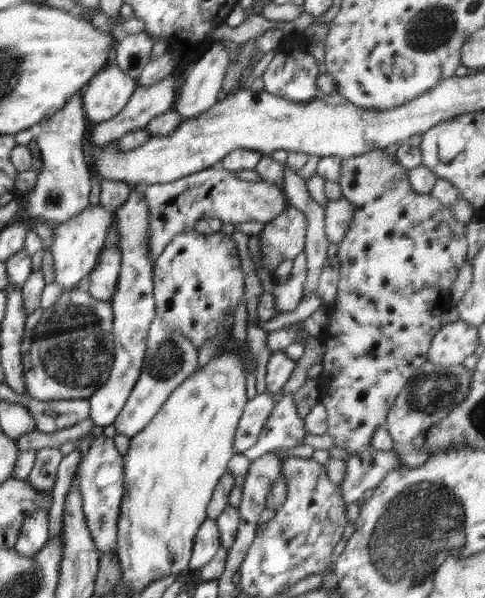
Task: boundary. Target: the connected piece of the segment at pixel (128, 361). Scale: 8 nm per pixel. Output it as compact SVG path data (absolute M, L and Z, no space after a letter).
M133 186L125 203L115 212L116 229L120 237L118 249L122 258L116 290L110 299L113 312L114 361L107 382L88 399L88 418L95 426L102 428L115 422L139 380L141 365L145 360L149 326L156 316L156 303L152 292L152 261L148 246L150 213L140 190L143 190L143 187Z

